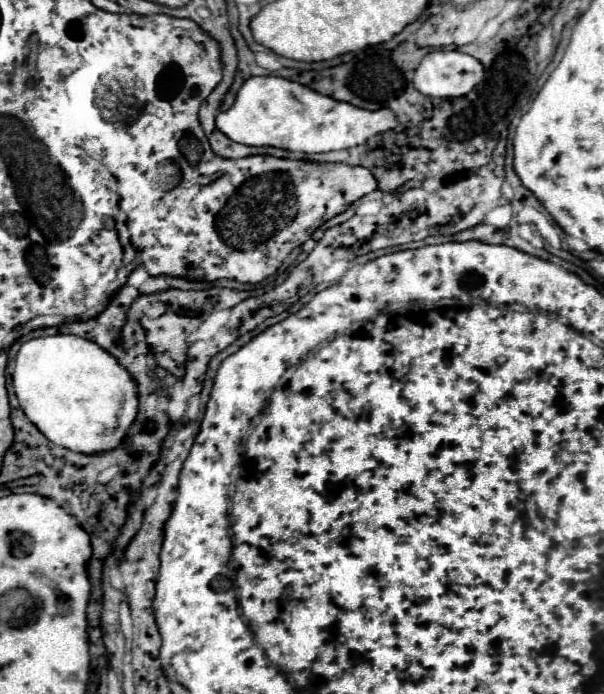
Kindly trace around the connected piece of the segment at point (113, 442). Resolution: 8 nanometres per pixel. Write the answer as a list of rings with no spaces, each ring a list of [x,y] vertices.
[[[78,335],[26,341],[14,361],[12,385],[24,415],[54,445],[96,455],[122,445],[138,413],[138,385],[114,355]]]

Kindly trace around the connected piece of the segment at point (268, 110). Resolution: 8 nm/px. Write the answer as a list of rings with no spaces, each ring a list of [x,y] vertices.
[[[270,75],[246,79],[234,105],[216,117],[216,125],[224,135],[242,145],[268,145],[300,153],[326,153],[362,145],[370,137],[394,129],[398,119],[388,107],[366,111],[320,95],[296,81]]]

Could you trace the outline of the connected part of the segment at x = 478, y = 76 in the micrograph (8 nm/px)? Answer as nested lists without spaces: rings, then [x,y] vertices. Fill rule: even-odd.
[[[432,51],[428,53],[414,73],[414,87],[428,97],[464,97],[484,79],[482,63],[460,51]]]

